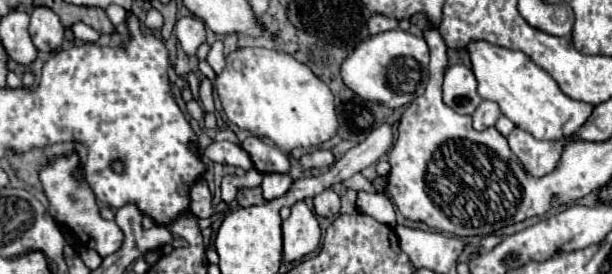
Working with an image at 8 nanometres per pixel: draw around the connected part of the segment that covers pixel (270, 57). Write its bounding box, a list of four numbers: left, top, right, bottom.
[216,47,338,147]

